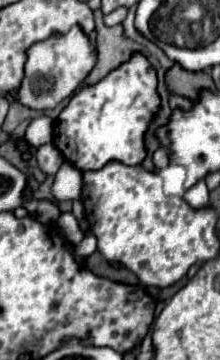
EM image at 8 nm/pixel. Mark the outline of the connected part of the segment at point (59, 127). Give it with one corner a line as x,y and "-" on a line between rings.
132,52
126,62
114,68
96,86
76,92
54,124
52,144
74,168
88,172
100,170
110,160
142,164
146,158
144,134
160,112
158,76
142,52

